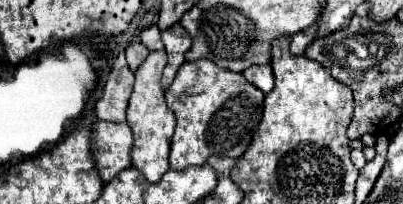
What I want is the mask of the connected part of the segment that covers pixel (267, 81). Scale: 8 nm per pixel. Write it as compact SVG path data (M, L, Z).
M268 64L256 66L256 68L246 68L244 70L244 78L250 84L254 84L256 88L260 88L264 94L274 88L274 72L272 72L272 68Z

